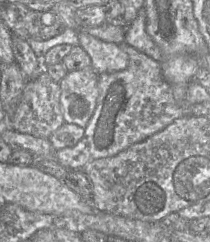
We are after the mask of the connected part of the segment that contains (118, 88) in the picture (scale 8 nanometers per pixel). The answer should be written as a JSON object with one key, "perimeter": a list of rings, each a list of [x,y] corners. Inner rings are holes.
{"perimeter":[[[125,41],[120,45],[129,57],[128,66],[121,71],[98,74],[99,96],[95,111],[84,128],[83,138],[75,146],[61,149],[55,153],[54,159],[67,169],[83,169],[87,163],[95,159],[114,156],[132,144],[141,142],[163,130],[174,120],[188,114],[187,108],[180,107],[176,103],[170,85],[163,78],[160,63]]]}

